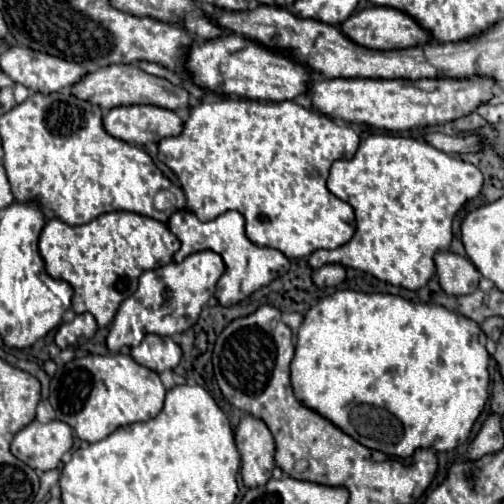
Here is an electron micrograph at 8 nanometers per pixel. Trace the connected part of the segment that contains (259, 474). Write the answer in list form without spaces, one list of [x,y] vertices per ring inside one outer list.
[[[244,414],[236,430],[236,446],[242,456],[242,480],[248,488],[266,484],[274,470],[274,438],[268,426]]]

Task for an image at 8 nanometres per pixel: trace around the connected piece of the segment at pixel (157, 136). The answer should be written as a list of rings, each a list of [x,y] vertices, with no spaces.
[[[118,106],[104,114],[106,132],[134,146],[178,136],[182,124],[176,112],[158,106]]]

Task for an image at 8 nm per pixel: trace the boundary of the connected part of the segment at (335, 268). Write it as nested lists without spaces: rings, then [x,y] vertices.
[[[326,264],[312,274],[318,286],[338,286],[346,278],[346,268],[342,264]]]

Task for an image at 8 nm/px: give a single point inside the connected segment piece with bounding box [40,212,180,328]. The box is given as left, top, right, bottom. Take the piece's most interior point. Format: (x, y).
(102, 260)

